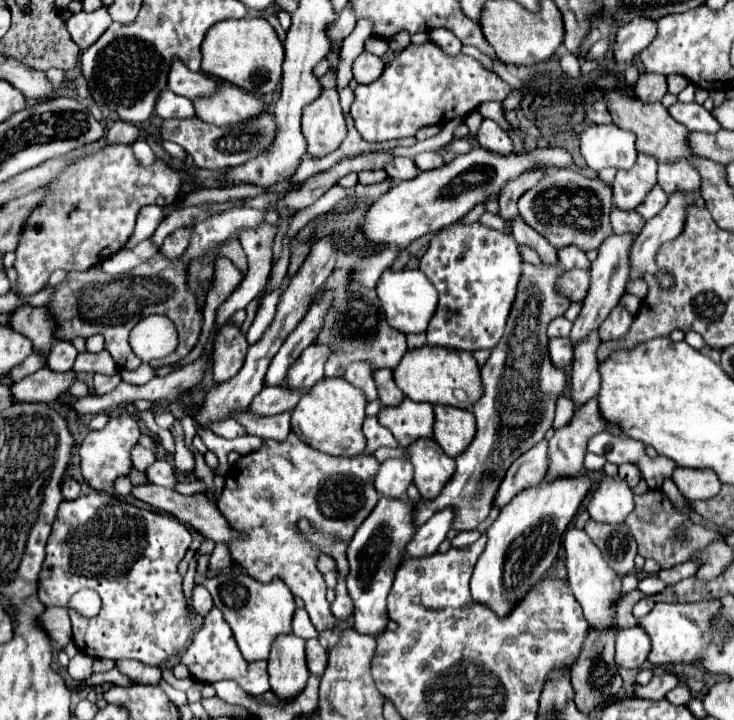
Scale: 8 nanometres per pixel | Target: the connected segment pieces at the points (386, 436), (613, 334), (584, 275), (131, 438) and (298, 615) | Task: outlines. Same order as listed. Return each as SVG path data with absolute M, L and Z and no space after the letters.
M369 417L363 423L363 435L367 439L365 449L361 451L361 455L373 455L379 447L397 447L397 441L393 437L393 433L389 429L383 429L377 423L377 417Z
M621 303L609 313L609 317L603 321L603 325L599 327L599 335L601 341L615 341L627 335L631 323L635 321L635 315L631 315Z
M571 269L565 271L559 279L559 285L555 285L555 291L569 299L571 303L581 303L589 289L589 271L583 269Z
M121 415L121 417L111 417L105 429L101 431L89 431L85 441L79 447L79 457L81 457L81 475L83 481L103 493L113 493L113 485L119 477L129 477L133 463L131 463L131 449L139 443L141 429L137 421L131 415Z
M297 609L295 611L295 617L293 617L293 633L297 637L303 637L303 639L317 639L319 633L313 629L313 623L309 621L309 615L305 609Z

